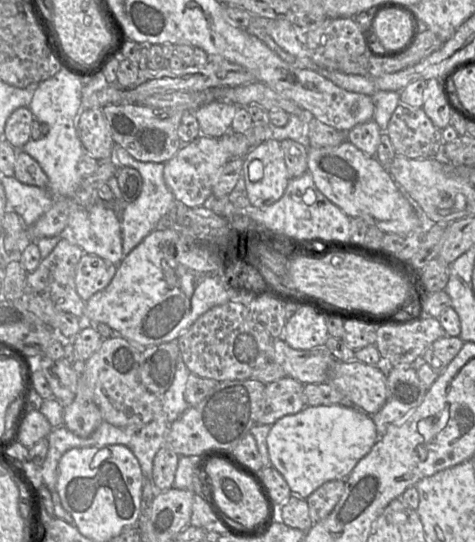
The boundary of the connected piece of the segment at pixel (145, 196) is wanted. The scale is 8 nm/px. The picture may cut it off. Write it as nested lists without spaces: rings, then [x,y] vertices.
[[[114,144],[109,160],[118,168],[128,166],[136,169],[142,177],[142,189],[133,202],[128,203],[120,213],[122,254],[126,257],[150,232],[166,223],[166,216],[175,205],[175,198],[166,185],[164,163],[142,162],[134,159],[122,146]]]

